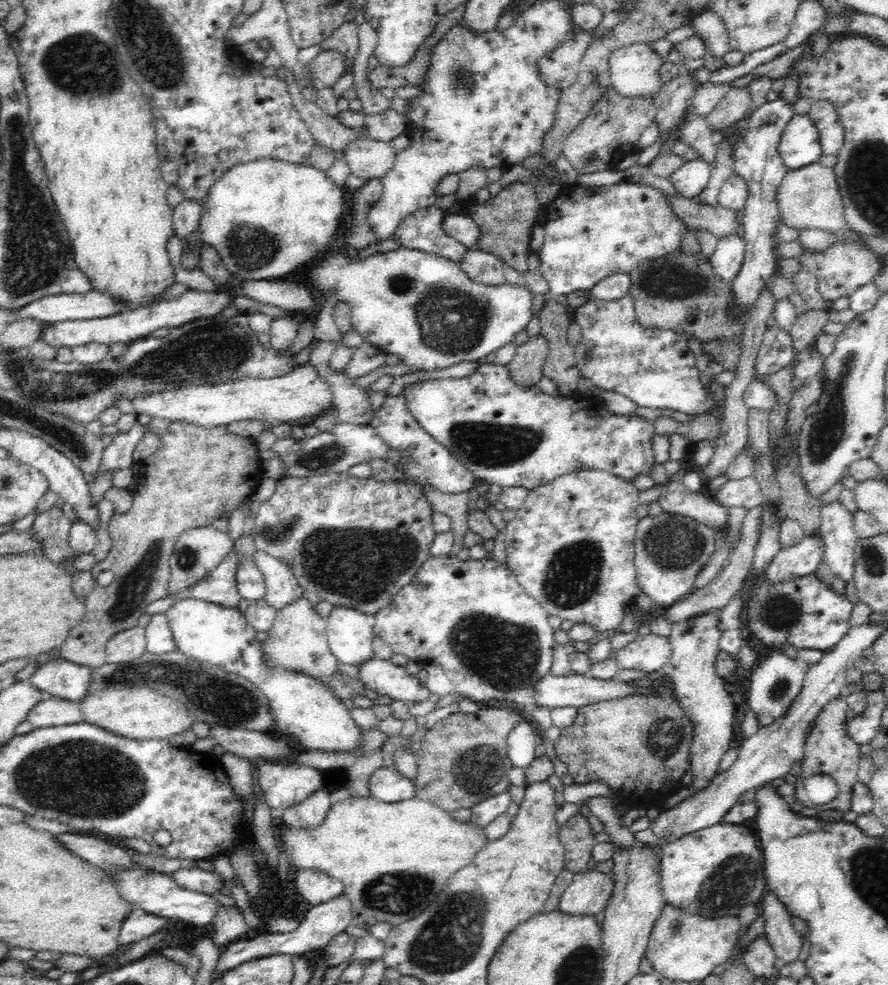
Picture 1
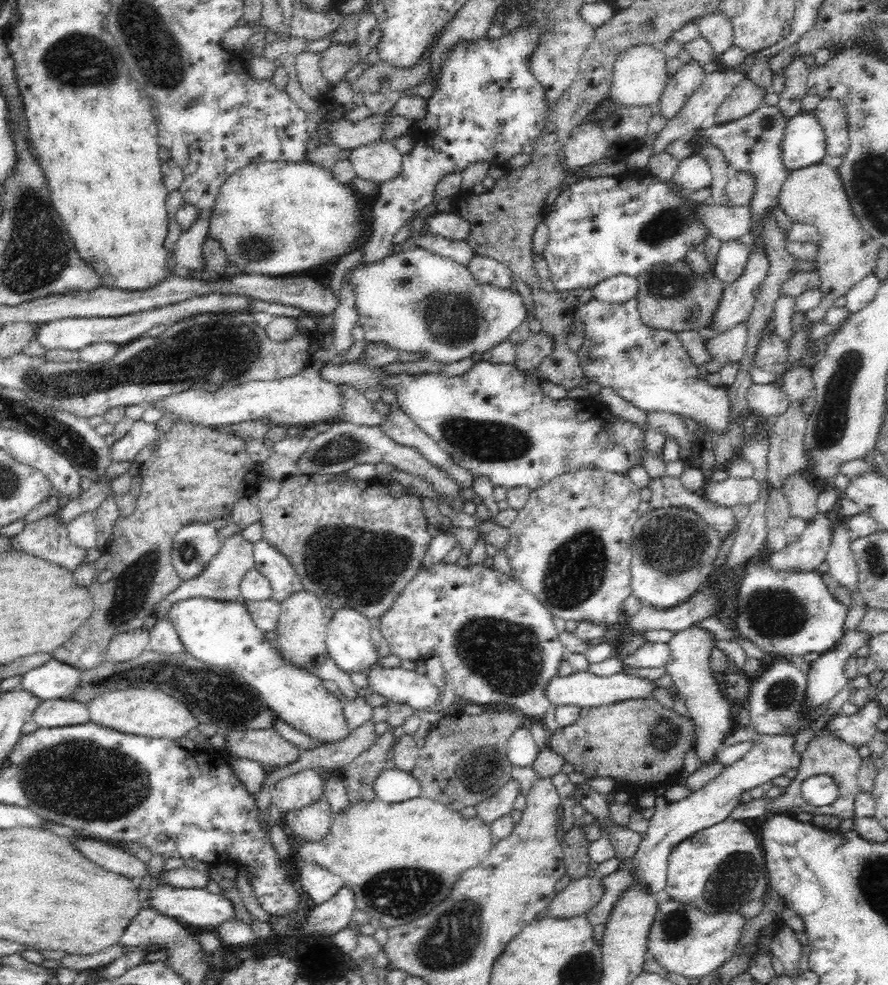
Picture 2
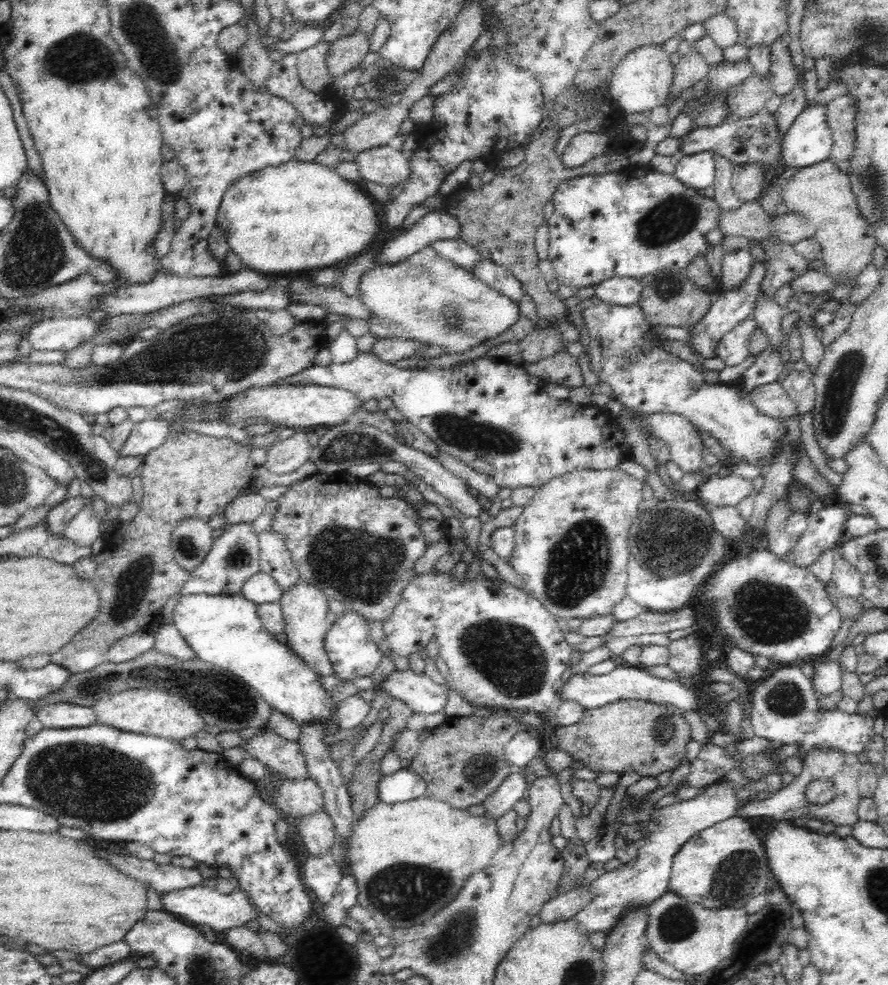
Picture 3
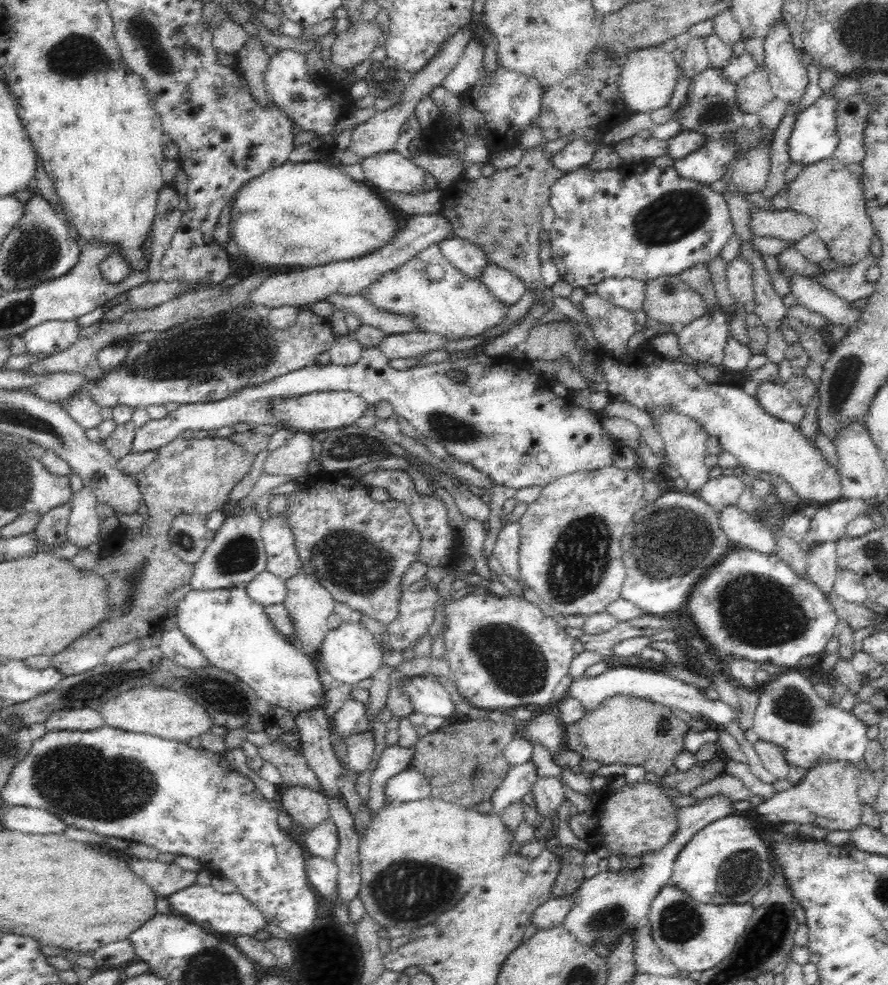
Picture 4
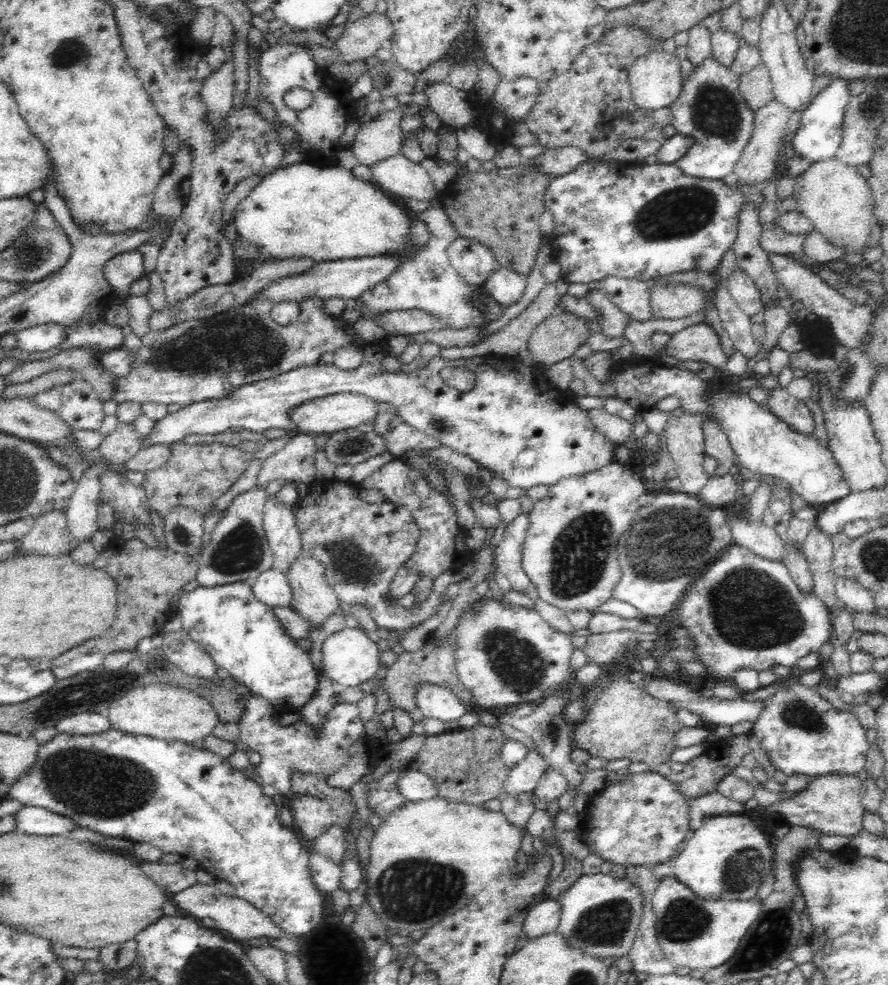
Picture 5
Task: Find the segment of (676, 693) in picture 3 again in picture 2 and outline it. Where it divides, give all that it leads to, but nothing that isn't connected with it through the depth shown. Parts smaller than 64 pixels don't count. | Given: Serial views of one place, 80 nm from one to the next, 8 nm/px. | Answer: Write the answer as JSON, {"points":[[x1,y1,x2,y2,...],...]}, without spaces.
{"points":[[590,671,581,673,572,673,568,676,556,676,548,682,546,686,546,697,550,704,559,706,566,706,567,704,574,704,578,707,588,708,592,706,604,706,614,702,636,699,636,698,652,698,655,699,654,688,659,688,654,681,648,678,642,678,628,674,624,671,618,671,609,677,601,677,592,674]]}

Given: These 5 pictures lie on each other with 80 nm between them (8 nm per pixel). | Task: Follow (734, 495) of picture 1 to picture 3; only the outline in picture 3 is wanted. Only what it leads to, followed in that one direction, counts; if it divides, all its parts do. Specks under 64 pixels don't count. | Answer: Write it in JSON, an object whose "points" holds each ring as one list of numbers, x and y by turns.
{"points":[[729,474,727,476,712,475,697,489,699,500,703,504,716,506,736,506,744,498,752,494,752,481]]}

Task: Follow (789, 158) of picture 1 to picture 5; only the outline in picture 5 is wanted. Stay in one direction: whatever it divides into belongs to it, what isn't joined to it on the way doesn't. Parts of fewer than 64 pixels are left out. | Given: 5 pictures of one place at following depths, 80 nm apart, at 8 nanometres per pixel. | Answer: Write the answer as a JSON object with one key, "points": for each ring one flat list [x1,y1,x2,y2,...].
{"points":[[833,78,832,84,826,86,824,90,818,91,811,103,801,112,798,130,794,132,794,138,792,138,796,156,807,158,812,163,836,156,842,142,844,110,852,98,849,92,850,84,851,82,845,78]]}

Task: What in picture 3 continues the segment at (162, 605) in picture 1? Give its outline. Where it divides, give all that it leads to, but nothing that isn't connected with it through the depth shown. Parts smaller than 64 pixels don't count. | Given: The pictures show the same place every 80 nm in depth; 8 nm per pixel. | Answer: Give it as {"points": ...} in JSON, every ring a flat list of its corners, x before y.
{"points":[[227,522,223,528,224,532,213,540,212,548,202,560,202,564,191,572,190,578,180,588,182,595,233,595,241,591,250,576,261,571,259,535,252,531,252,523]]}

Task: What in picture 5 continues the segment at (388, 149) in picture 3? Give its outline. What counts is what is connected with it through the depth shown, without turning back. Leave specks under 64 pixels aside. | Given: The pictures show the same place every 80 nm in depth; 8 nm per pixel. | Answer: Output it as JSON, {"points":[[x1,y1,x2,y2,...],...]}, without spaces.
{"points":[[401,152,396,156,378,160,370,169,373,178,369,182,398,196,430,200,441,194,426,169,406,158]]}

